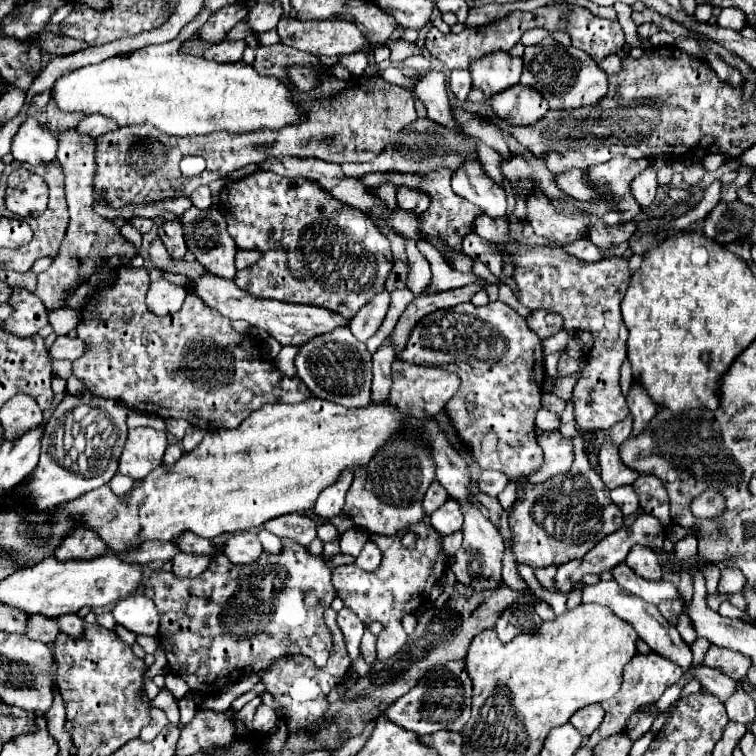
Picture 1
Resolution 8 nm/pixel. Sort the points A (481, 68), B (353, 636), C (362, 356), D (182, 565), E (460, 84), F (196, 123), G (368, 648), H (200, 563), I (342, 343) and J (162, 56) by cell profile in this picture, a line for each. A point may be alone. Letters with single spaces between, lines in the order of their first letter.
A
B
C I
D H
E
F J
G

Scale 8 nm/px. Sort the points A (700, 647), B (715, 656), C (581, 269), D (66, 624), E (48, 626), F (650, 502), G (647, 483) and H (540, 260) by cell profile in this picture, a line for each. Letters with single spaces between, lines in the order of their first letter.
A
B
C H
D
E
F G

